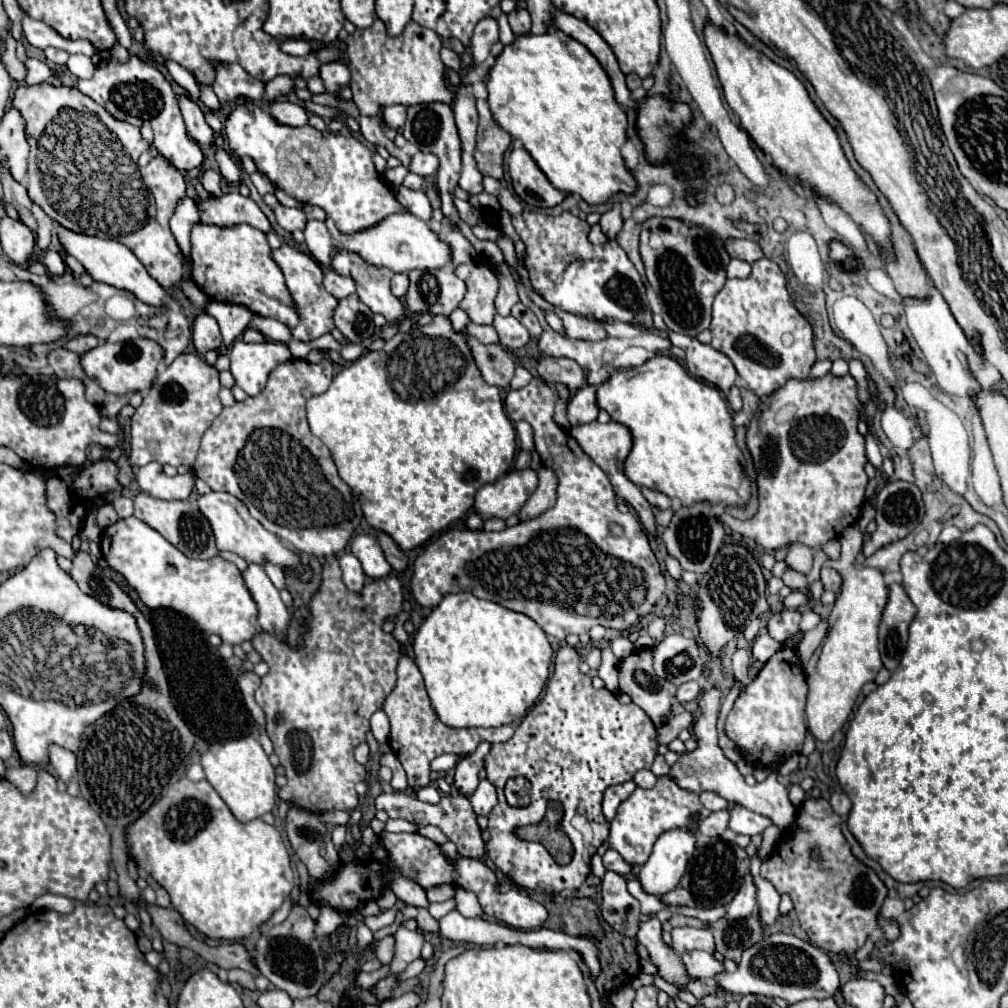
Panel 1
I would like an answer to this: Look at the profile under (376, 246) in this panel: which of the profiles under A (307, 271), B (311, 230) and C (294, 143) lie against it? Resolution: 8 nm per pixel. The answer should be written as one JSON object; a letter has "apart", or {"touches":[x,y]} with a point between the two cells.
{"A":"apart","B":{"touches":[329,233]},"C":{"touches":[364,228]}}

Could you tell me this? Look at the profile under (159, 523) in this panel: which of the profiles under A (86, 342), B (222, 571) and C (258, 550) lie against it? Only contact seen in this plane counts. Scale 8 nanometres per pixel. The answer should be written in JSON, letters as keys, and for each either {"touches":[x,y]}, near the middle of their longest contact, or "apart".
{"A":"apart","B":{"touches":[170,542]},"C":{"touches":[208,523]}}

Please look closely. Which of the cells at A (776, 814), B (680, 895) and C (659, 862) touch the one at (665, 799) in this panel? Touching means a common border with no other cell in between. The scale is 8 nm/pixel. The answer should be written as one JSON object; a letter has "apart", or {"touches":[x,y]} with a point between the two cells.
{"A":{"touches":[681,787]},"B":"apart","C":{"touches":[658,838]}}

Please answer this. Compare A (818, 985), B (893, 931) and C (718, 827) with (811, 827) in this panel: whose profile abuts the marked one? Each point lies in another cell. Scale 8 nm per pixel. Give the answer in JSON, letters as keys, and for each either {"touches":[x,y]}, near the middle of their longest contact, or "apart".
{"A":{"touches":[815,945]},"B":{"touches":[877,921]},"C":"apart"}

